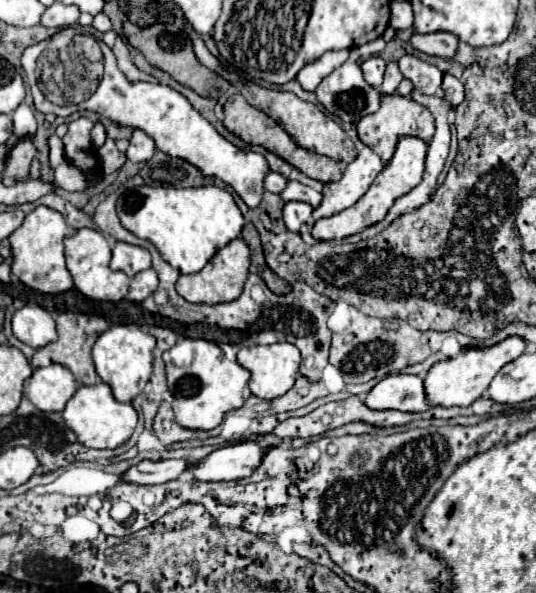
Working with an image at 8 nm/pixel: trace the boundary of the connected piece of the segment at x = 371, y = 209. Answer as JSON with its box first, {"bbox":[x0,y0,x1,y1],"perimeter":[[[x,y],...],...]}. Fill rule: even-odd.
{"bbox":[311,136,427,240],"perimeter":[[[415,136],[399,138],[393,158],[379,172],[379,176],[375,178],[371,188],[367,190],[367,194],[361,196],[351,208],[347,208],[347,210],[343,210],[339,214],[333,214],[333,216],[317,220],[315,226],[313,226],[313,232],[311,232],[313,238],[315,240],[341,240],[341,238],[347,238],[347,236],[351,236],[355,232],[361,232],[363,228],[383,220],[387,210],[393,206],[393,202],[399,196],[407,194],[411,188],[415,188],[421,182],[421,178],[423,178],[423,164],[425,164],[425,152],[427,152],[427,142],[423,142],[421,138],[415,138]]]}

